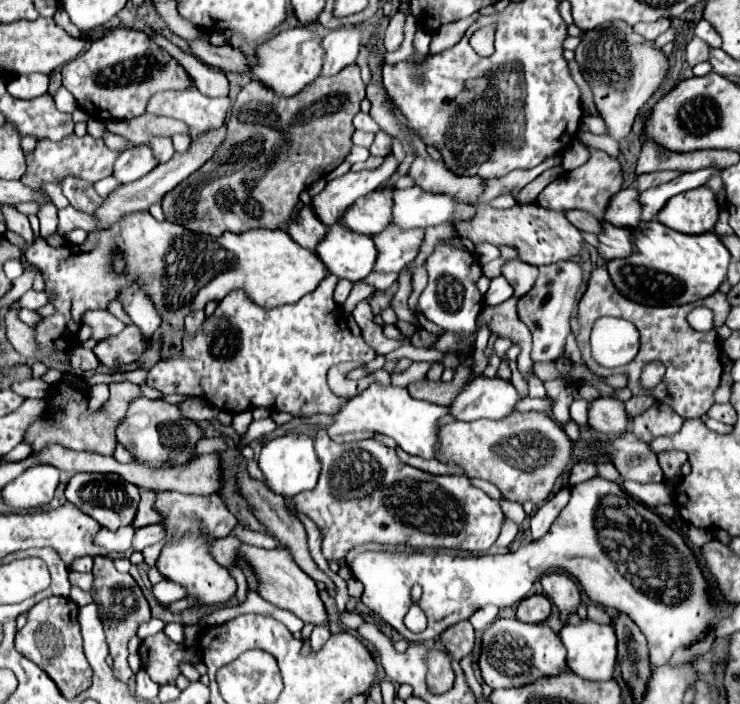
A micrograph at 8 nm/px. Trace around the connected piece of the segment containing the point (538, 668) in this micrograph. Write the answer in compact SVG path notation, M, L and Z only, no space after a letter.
M495 620L481 636L479 668L491 688L525 686L541 676L555 676L565 668L565 646L547 624L523 624L519 620Z

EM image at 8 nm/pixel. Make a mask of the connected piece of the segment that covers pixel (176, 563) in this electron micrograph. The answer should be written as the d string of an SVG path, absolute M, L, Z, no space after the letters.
M157 492L153 508L163 516L167 544L157 560L157 570L171 582L185 586L187 590L229 590L229 570L209 556L209 544L203 536L193 532L233 532L237 518L227 510L217 494L193 496L181 492Z

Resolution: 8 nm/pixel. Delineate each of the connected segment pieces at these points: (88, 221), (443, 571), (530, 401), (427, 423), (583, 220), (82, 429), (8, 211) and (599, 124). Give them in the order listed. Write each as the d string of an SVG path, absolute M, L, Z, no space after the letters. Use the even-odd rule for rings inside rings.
M67 206L63 210L59 210L59 224L57 224L57 234L65 236L69 234L73 228L85 228L89 232L93 232L93 216L75 210L73 206Z
M601 476L573 486L571 500L561 510L561 518L553 522L549 534L521 546L517 552L469 558L447 552L361 552L353 558L349 568L365 586L361 602L409 642L437 640L445 628L469 620L475 610L487 604L497 608L519 604L529 596L535 578L549 570L563 570L575 578L595 604L627 614L645 634L649 642L649 660L655 666L667 664L677 646L691 642L699 632L709 630L711 620L719 612L719 606L713 606L705 594L707 580L683 536L669 528L653 510L625 494L621 484ZM413 584L421 584L423 588L421 610L427 616L427 628L419 634L409 632L403 622L413 604Z
M523 398L523 400L519 400L517 404L515 404L515 410L523 410L523 412L527 412L527 410L541 410L541 412L551 412L549 410L549 402L545 402L545 400L539 400L539 398Z
M371 384L361 394L347 398L341 410L335 416L331 416L333 422L325 426L325 430L333 442L359 442L371 438L373 434L385 434L393 438L399 444L399 448L403 448L409 454L421 458L435 458L435 434L439 432L437 420L447 412L449 410L445 406L411 398L407 388L391 384Z
M569 210L569 214L565 214L565 218L583 232L591 232L591 234L601 232L601 224L591 214L585 214L585 212L579 212L579 210Z
M119 382L119 384L111 384L111 396L109 400L97 410L97 412L89 412L87 410L87 396L81 394L79 390L67 386L67 384L53 384L51 386L51 400L49 400L49 422L45 418L37 420L35 424L29 426L27 434L25 434L25 442L33 446L33 452L43 450L49 444L61 444L69 450L87 450L87 452L99 452L99 454L107 454L111 456L115 450L115 428L117 422L121 422L121 418L125 416L125 410L129 406L129 402L137 396L141 396L141 390L137 384L131 382Z
M3 204L3 212L5 212L5 224L7 228L11 228L13 232L17 232L23 240L25 240L25 248L27 250L33 242L33 230L31 230L31 224L27 220L25 214L21 214L15 204Z
M584 116L580 122L580 129L591 132L595 135L603 135L607 133L605 123L600 116Z

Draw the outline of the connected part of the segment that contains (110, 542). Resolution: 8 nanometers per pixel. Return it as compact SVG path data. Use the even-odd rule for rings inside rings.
M121 526L117 532L101 528L95 536L95 542L97 542L97 546L103 546L109 552L125 552L131 548L133 534L135 534L133 526Z

